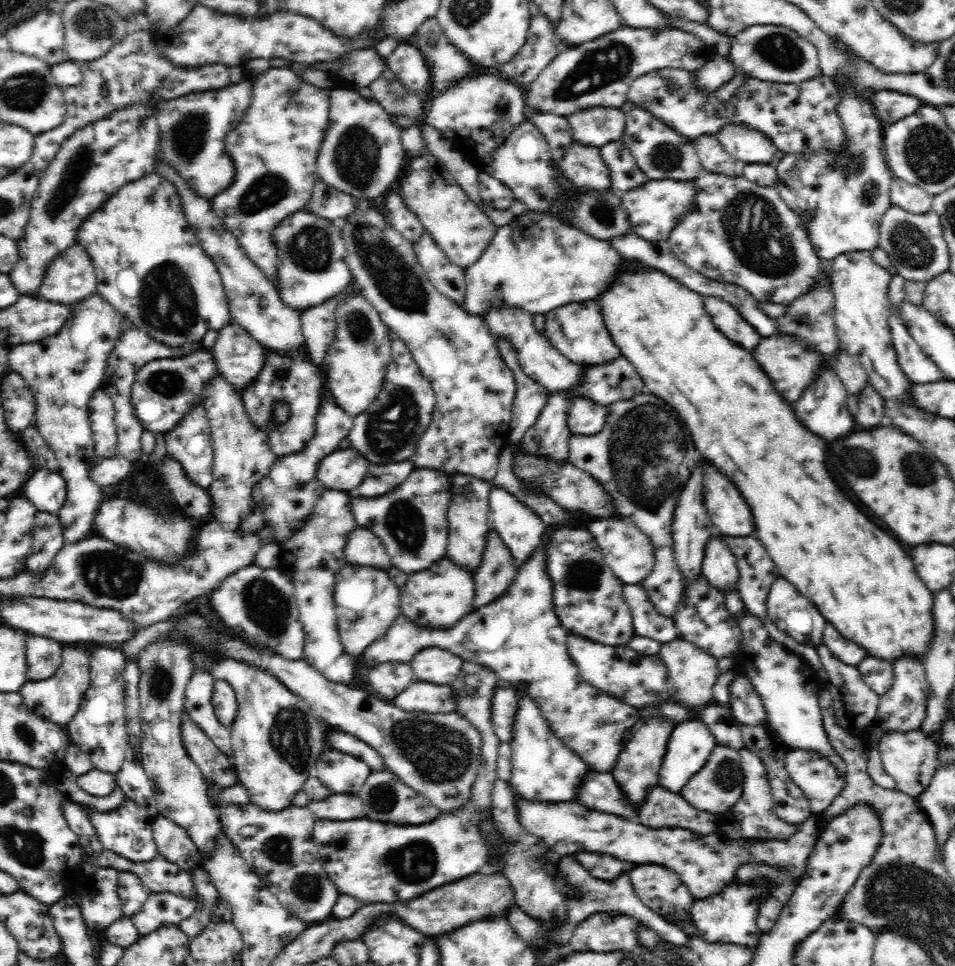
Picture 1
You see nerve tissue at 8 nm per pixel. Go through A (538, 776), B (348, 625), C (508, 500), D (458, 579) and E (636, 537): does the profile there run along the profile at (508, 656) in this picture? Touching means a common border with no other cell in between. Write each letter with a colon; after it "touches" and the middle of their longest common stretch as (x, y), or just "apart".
A: touches (552, 729)
B: touches (381, 634)
C: touches (535, 546)
D: touches (435, 627)
E: touches (591, 521)

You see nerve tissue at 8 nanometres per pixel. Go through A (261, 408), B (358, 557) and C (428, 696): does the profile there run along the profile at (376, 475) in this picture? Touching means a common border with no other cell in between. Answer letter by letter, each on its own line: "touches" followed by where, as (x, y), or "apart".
A: apart
B: apart
C: apart

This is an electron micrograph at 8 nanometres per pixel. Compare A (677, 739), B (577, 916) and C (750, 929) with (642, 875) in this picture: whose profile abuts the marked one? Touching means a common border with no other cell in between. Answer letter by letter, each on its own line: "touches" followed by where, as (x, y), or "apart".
A: apart
B: touches (651, 908)
C: touches (694, 920)

